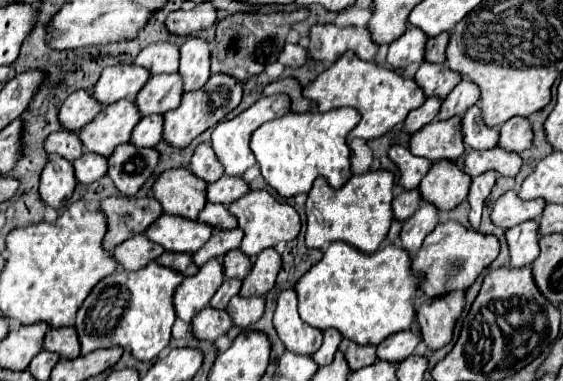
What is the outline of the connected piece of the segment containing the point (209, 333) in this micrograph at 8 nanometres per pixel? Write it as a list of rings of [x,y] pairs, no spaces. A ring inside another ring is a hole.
[[[204,308],[192,318],[192,332],[200,340],[216,340],[218,336],[226,334],[232,328],[232,318],[226,310],[218,308]]]

